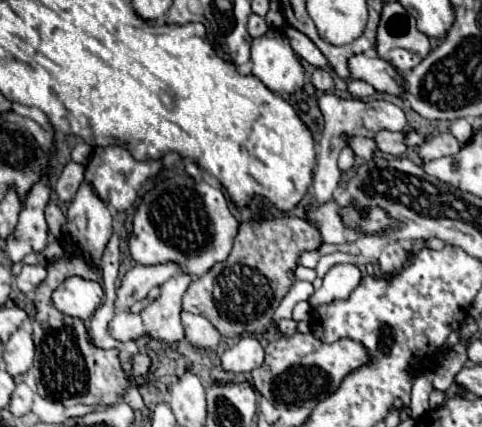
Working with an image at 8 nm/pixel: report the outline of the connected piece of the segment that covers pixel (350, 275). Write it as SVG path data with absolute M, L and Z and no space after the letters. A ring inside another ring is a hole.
M334 265L322 279L322 287L316 289L308 303L312 307L320 307L332 301L344 301L360 283L360 271L356 265Z

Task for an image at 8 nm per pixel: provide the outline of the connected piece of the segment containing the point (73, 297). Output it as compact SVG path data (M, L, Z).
M82 277L66 279L54 293L52 305L70 317L88 321L96 307L102 303L104 291L96 281L88 281Z

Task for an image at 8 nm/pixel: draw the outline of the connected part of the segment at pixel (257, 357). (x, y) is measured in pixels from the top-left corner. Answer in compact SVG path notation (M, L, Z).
M242 337L234 347L226 349L220 357L220 365L230 373L250 373L264 361L264 349L254 337Z

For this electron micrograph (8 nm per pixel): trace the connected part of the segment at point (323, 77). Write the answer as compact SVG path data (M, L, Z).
M314 69L312 73L312 85L320 91L330 91L334 89L334 83L332 83L332 75L326 71L326 69Z

